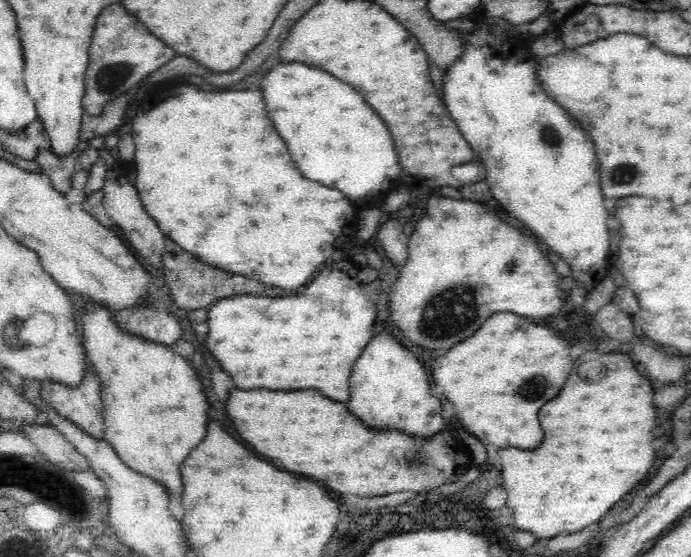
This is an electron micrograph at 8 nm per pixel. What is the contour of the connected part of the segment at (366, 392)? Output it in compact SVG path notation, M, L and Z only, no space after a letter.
M387 329L376 333L362 350L362 356L354 362L350 390L352 398L348 408L368 426L394 426L408 435L422 434L424 438L430 438L442 428L442 402L430 392L422 364L412 350L402 345Z

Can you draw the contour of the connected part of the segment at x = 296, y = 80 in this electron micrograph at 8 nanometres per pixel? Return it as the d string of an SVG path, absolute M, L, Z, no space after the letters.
M280 63L265 73L261 89L268 116L284 138L298 170L306 180L316 180L340 190L348 200L384 196L400 176L402 166L392 134L382 118L348 84L306 64Z

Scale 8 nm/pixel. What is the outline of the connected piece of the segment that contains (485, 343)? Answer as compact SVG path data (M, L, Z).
M510 312L494 314L478 332L432 362L434 380L442 388L444 398L454 404L462 426L484 444L490 442L496 448L538 448L538 444L542 444L544 432L538 424L538 410L562 390L572 368L570 346L548 328L524 320L526 318Z

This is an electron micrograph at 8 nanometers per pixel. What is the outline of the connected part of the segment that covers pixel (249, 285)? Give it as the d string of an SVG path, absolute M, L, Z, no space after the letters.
M170 238L165 240L164 256L162 256L163 270L166 270L168 280L178 282L178 286L182 284L180 290L170 290L171 297L174 298L176 306L189 310L198 310L198 308L209 307L215 300L226 298L232 294L254 294L254 296L262 296L268 290L272 290L272 286L266 286L258 280L240 276L240 274L232 274L220 268L198 260L190 252L178 246Z

